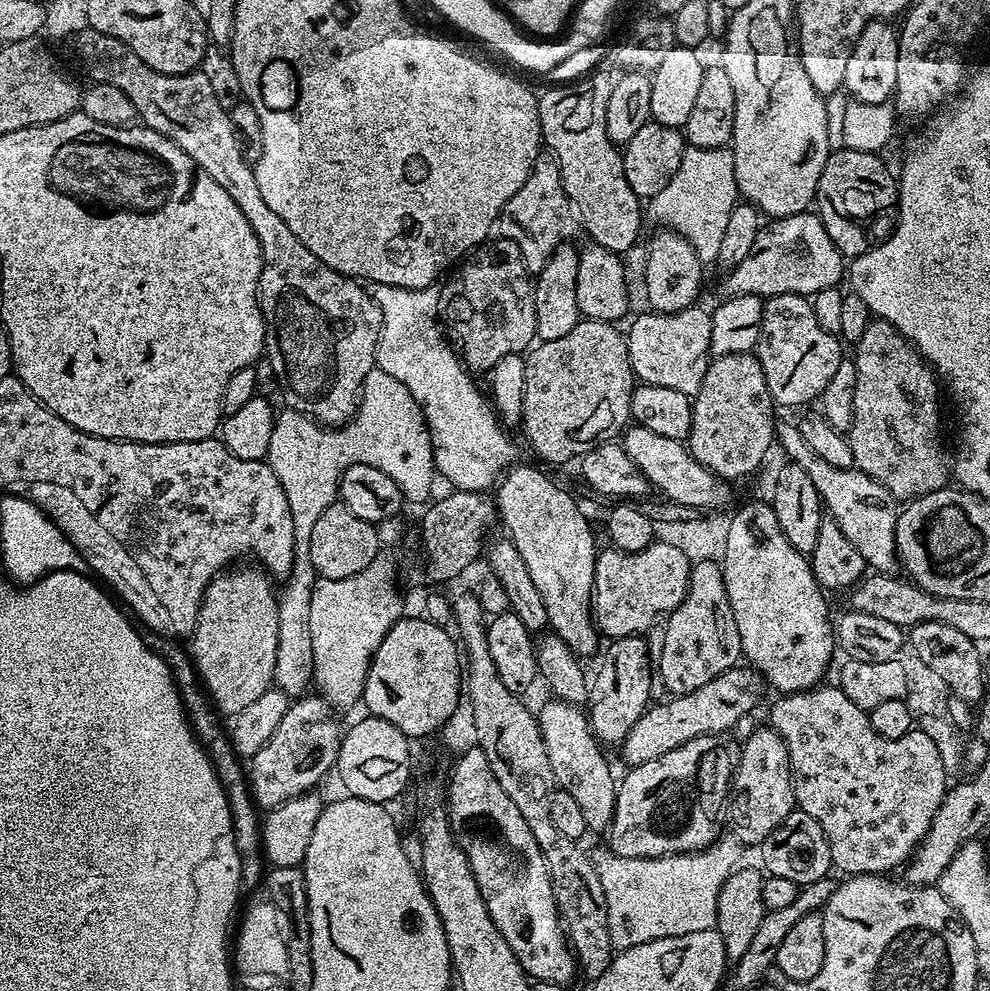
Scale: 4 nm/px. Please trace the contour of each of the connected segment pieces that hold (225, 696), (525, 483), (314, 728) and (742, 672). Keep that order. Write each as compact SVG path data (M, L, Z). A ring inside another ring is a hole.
M240 566L229 567L208 583L196 631L190 637L196 671L213 705L228 718L246 710L250 702L273 687L278 647L278 592L272 589L273 581L259 567L236 567Z
M508 468L495 489L494 499L499 523L502 528L504 524L508 531L505 532L507 539L512 541L518 554L522 554L522 562L526 562L526 570L530 570L530 578L534 578L534 586L538 586L538 594L542 594L542 602L546 602L548 628L558 638L562 638L562 642L566 642L566 646L570 646L577 657L585 658L595 650L596 643L602 640L602 636L592 615L592 587L598 547L596 548L596 536L592 533L583 510L562 485L555 484L546 473L539 472L536 468Z
M305 694L293 699L288 705L286 714L270 742L250 757L252 769L246 775L252 790L252 799L261 809L271 810L290 802L296 796L311 793L315 784L330 773L336 766L336 755L340 752L342 728L336 725L332 705L324 701L319 694Z
M737 666L718 674L718 678L706 682L706 686L690 690L690 694L669 699L669 704L653 703L638 722L634 722L630 734L622 741L625 765L654 762L654 758L662 758L662 754L670 754L670 750L686 742L711 737L712 732L724 732L734 727L747 712L755 710L763 692L766 692L764 677L751 666Z

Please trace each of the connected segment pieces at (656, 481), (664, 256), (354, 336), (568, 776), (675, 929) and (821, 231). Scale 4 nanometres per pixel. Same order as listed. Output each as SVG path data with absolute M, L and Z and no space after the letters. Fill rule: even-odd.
M629 426L622 433L624 453L642 470L649 485L656 488L668 500L681 504L684 508L700 508L696 510L720 510L731 498L732 492L721 477L709 470L702 462L698 462L688 451L685 441L674 438L662 438L662 434L654 434L654 430L646 430L639 426Z
M671 230L656 231L660 232L653 234L652 249L649 250L648 257L644 260L644 296L648 299L647 307L651 311L674 314L693 307L699 301L696 299L699 298L700 287L704 284L705 261L696 253L694 246L690 246L690 242L686 242L686 238L682 238L677 232Z
M249 190L249 192L239 193L236 196L236 201L242 210L242 214L246 214L246 222L250 222L262 250L264 265L260 271L260 291L258 295L260 297L260 312L264 315L266 360L268 356L269 362L272 363L272 372L276 375L277 382L280 383L280 392L284 395L285 402L288 403L285 405L291 411L301 412L303 416L310 417L317 424L343 426L356 414L358 397L360 389L364 387L366 374L370 374L370 370L377 367L376 347L379 345L380 331L383 328L383 316L380 313L380 308L353 277L343 276L340 272L335 272L330 266L326 266L318 258L314 258L314 254L310 254L310 250L306 250L306 246L302 246L302 242L298 242L298 238L294 238L294 230L290 230L290 226L286 226L286 222L282 222L282 218L278 218L278 214L274 214L274 210L270 210L270 206L266 206L266 202L262 202L260 192Z
M548 698L538 708L538 719L559 791L577 800L589 830L603 833L612 823L618 780L612 777L612 768L607 758L600 753L601 745L592 734L592 725L585 711L577 705L567 704L565 700Z
M735 839L719 840L699 852L682 852L679 856L654 856L643 860L605 854L601 860L595 861L598 878L606 894L610 938L617 949L633 948L642 942L716 927L720 891L726 878L737 867L736 859L740 856L739 850L741 851Z
M815 211L782 216L765 223L754 246L742 258L737 268L731 269L724 280L725 297L758 296L767 298L778 294L798 294L812 297L818 290L835 288L846 276L846 260L826 234L826 226Z

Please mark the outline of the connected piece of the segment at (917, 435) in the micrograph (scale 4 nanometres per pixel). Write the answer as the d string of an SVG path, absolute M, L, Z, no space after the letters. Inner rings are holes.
M873 318L854 348L854 418L846 434L853 465L880 482L900 502L949 487L950 456L944 453L940 441L942 388L932 367L885 320Z

